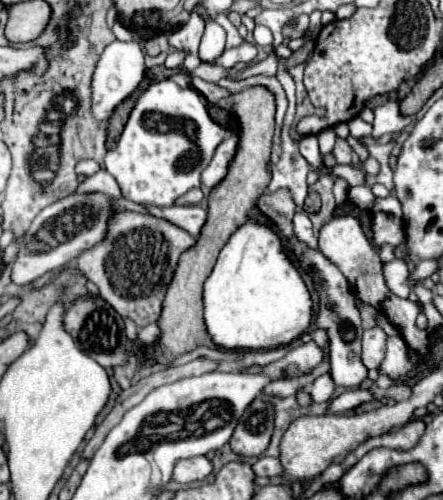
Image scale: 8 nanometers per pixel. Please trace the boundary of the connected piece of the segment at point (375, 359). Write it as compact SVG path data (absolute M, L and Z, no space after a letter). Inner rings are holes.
M372 327L368 331L364 331L364 337L362 337L362 363L368 367L368 369L378 369L382 359L384 359L384 353L386 353L386 333L378 327Z

